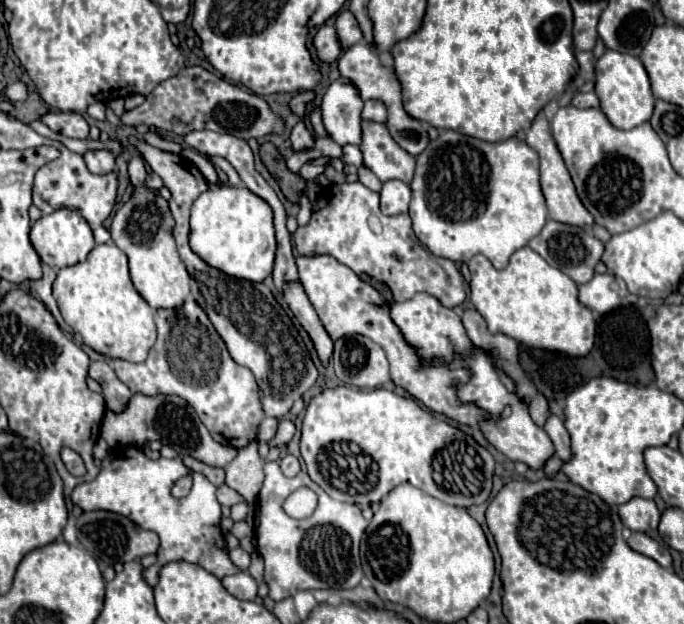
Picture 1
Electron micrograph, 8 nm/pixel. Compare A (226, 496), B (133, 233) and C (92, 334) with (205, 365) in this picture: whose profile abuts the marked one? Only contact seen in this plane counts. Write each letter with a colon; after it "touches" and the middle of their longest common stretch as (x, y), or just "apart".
A: apart
B: touches (174, 308)
C: touches (149, 349)

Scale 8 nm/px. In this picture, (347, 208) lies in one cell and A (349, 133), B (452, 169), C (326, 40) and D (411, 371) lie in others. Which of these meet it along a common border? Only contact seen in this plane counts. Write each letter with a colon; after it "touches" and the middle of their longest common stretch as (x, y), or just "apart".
A: apart
B: touches (424, 244)
C: apart
D: touches (333, 258)

